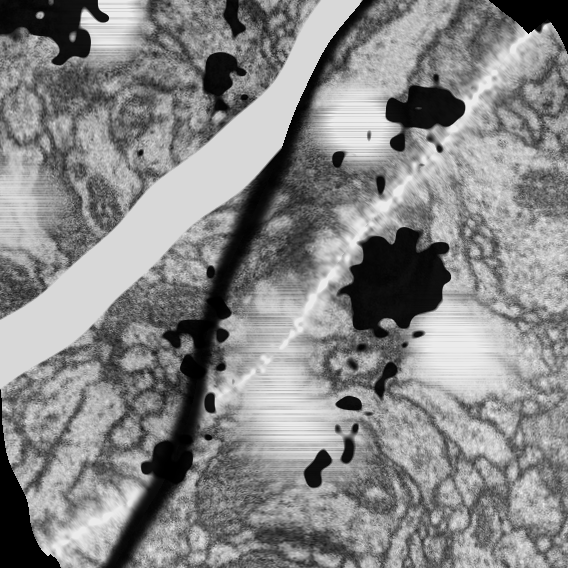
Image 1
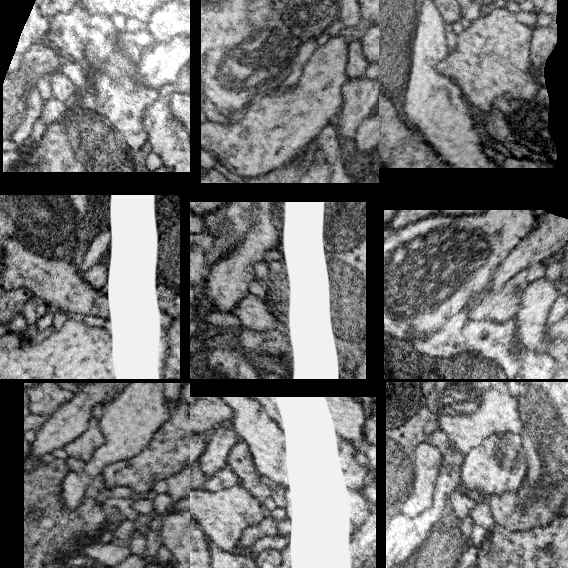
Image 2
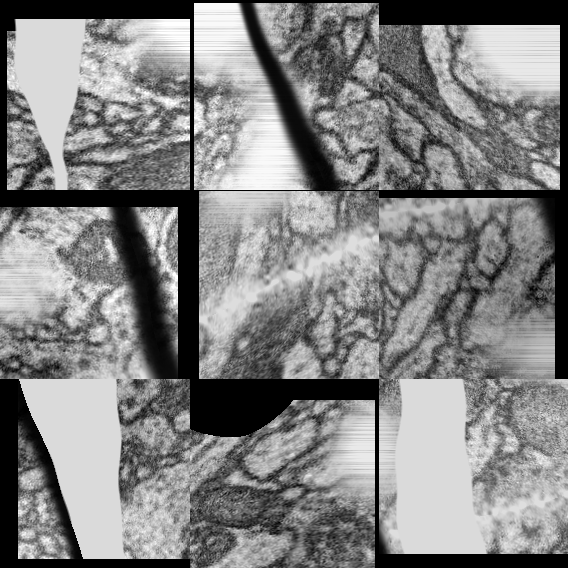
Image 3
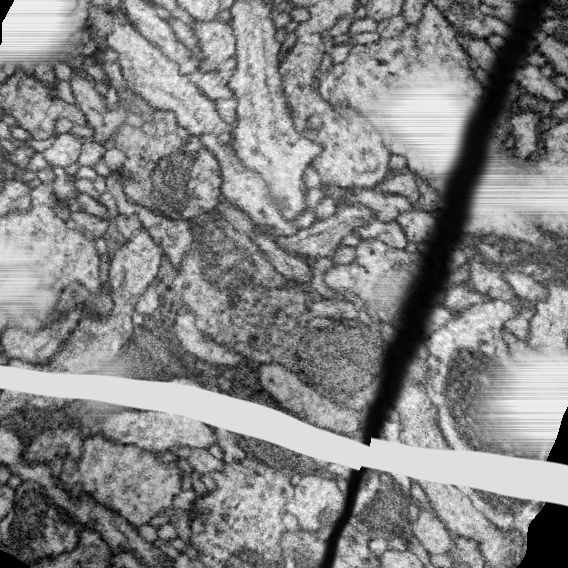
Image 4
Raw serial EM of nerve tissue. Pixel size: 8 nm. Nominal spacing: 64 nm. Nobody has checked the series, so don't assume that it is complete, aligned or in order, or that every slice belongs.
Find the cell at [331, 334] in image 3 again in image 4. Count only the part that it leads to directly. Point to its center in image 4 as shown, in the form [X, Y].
[202, 461]

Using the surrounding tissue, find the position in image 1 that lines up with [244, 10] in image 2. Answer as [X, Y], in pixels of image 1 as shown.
[299, 500]

